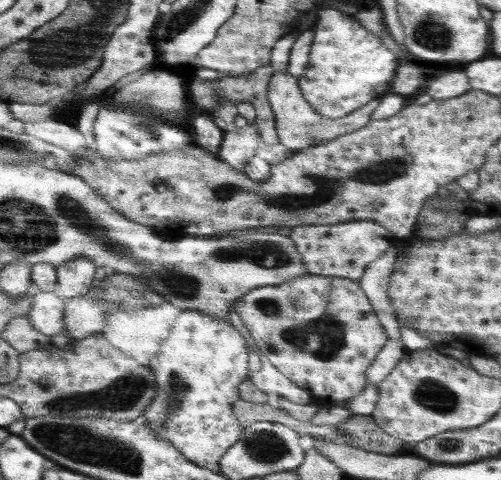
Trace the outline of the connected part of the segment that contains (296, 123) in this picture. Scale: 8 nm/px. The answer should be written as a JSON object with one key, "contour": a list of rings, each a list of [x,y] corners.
{"contour":[[[287,70],[273,72],[267,88],[267,97],[275,116],[279,141],[289,149],[290,154],[365,127],[371,121],[371,113],[379,105],[379,101],[373,99],[366,106],[360,107],[341,119],[323,118],[305,101],[297,77],[289,74]]]}

